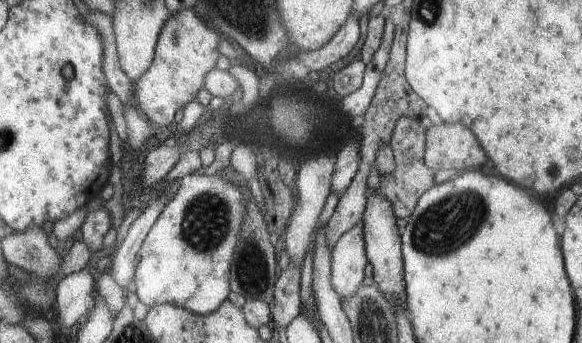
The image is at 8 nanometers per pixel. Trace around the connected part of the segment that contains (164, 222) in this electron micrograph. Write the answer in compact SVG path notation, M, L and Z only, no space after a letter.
M197 172L182 177L173 198L152 223L139 250L140 261L136 264L133 281L135 294L139 303L147 307L171 304L190 312L205 315L216 310L231 291L229 287L229 270L238 226L242 224L244 204L242 190L228 182L222 172L213 175L198 175Z

